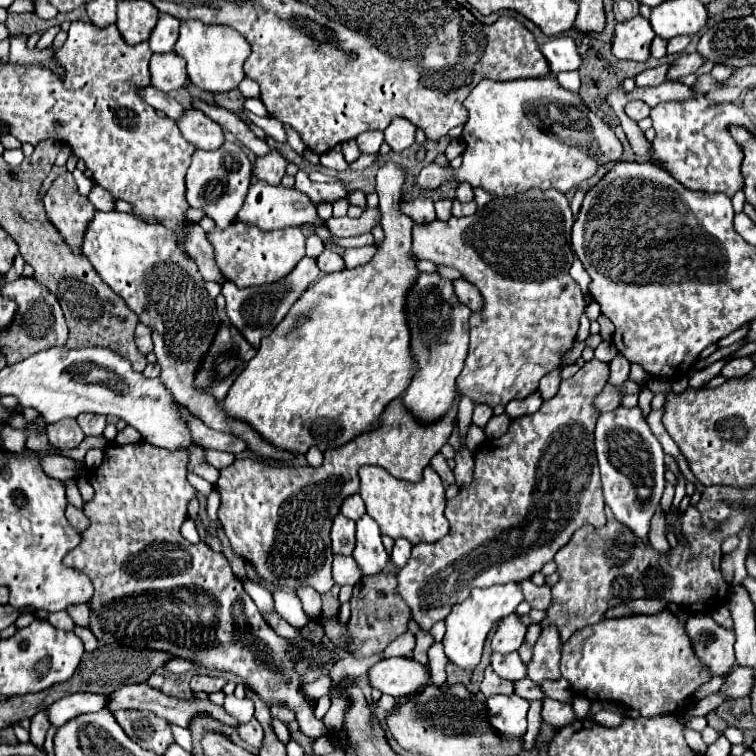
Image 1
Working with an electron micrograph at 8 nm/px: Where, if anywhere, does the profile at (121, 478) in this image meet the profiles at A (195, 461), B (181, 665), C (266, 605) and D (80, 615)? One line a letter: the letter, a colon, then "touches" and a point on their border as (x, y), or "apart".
A: touches (187, 459)
B: touches (187, 660)
C: touches (251, 598)
D: touches (88, 614)

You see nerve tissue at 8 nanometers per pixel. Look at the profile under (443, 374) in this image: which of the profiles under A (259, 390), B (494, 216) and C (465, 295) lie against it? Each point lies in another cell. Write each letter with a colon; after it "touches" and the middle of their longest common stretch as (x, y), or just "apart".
A: touches (404, 318)
B: touches (466, 354)
C: touches (459, 298)

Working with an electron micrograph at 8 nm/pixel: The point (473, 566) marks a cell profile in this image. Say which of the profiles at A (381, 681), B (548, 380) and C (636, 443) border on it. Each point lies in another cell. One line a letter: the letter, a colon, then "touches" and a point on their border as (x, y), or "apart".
A: touches (420, 662)
B: touches (556, 392)
C: touches (597, 461)

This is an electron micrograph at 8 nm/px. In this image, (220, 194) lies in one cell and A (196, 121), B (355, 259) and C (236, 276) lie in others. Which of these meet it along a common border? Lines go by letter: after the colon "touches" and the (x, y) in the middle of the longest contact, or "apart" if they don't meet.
A: touches (210, 150)
B: apart
C: touches (227, 225)

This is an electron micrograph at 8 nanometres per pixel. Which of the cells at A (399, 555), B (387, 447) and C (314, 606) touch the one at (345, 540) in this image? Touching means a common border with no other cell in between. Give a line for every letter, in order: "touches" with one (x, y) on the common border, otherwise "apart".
A: apart
B: touches (330, 533)
C: apart

